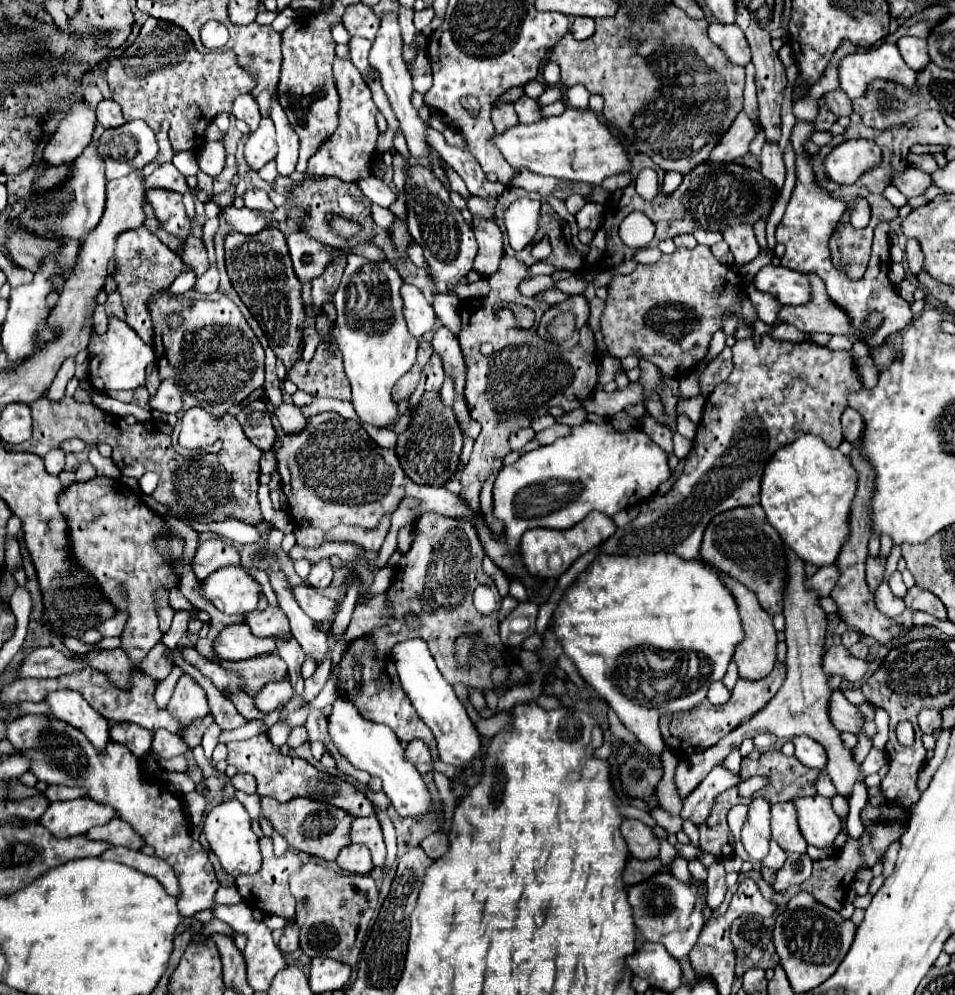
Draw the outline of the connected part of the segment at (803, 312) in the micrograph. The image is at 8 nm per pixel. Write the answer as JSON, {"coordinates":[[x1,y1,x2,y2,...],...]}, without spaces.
{"coordinates":[[807,273,813,297,809,299,809,305,797,305,797,307,781,307,777,313,777,319,781,323,789,323,803,333,829,333,829,335,847,335,855,339,855,329,849,323,849,317,829,301,825,293,825,283,817,273]]}

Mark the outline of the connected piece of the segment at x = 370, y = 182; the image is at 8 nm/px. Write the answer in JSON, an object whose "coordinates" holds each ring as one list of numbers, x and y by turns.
{"coordinates":[[373,175,367,177,367,179,361,179,357,185,373,203,377,203,381,207,389,207,389,205,393,205,397,201,397,195,383,181,379,181]]}

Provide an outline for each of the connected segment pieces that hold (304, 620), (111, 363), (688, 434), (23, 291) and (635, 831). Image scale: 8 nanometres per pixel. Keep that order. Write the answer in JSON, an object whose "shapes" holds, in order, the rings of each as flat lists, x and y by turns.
{"shapes":[[[273,567,269,571,269,579,271,579,271,587,277,595,279,607,285,611,285,615,289,617,291,623,291,633,295,635,295,639,299,641,299,645,303,647,305,655,313,655,315,661,319,663,323,659,323,655,327,653,327,635,319,633,313,625,313,621,303,613,303,609,297,605,297,601,293,599,291,591,289,591,289,583,287,577]],[[111,315,107,333,91,333,89,353,89,381,97,391,119,391,119,389,137,389,145,383,145,367,155,361,153,347,143,343,141,337,119,317]],[[679,415,677,417,677,433,681,433,685,439,693,439,695,437,695,429,697,429,697,425,687,417,687,415]],[[51,259,45,261,45,267,35,273,31,285,25,285,25,287,17,287,11,291,11,297,9,297,9,311,7,311,7,317,3,321,3,327,1,327,1,343,3,343,3,351,9,355,11,361,17,361,17,359,25,359,29,357,33,351,35,351,35,337,39,343,45,343,45,341,51,341,55,337,55,331,47,325,47,315,49,315,49,307,45,303,45,297,51,293,51,291,57,291,55,285,51,285,51,277,55,275,61,275,57,271,57,267,53,265]],[[623,819,621,835,625,837,627,849,629,849,629,853,633,857,637,857,637,859,651,859,651,857,659,855,657,837,641,821,637,821,637,819]]]}

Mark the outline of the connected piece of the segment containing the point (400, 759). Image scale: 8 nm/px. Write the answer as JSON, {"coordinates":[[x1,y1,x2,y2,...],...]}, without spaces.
{"coordinates":[[339,697,333,703,333,713,329,717,329,737,331,737,333,745,337,747,337,751,355,769,363,769,369,775,379,775,383,779,383,791,391,799,395,811,401,817,421,819,423,815,431,813,431,809,433,809,431,791,425,785,423,777,417,773,417,769,405,761,403,747,387,725,379,725,379,723,363,719,351,701,345,701,343,697]]}

